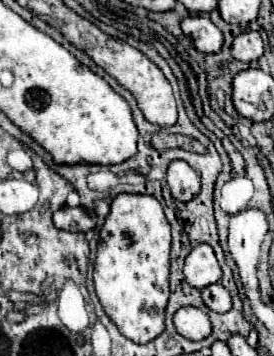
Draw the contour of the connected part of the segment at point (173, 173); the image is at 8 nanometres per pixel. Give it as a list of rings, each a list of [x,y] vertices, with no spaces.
[[[173,161],[167,169],[167,187],[171,189],[171,195],[177,201],[191,201],[201,187],[199,173],[189,167],[185,161]]]

